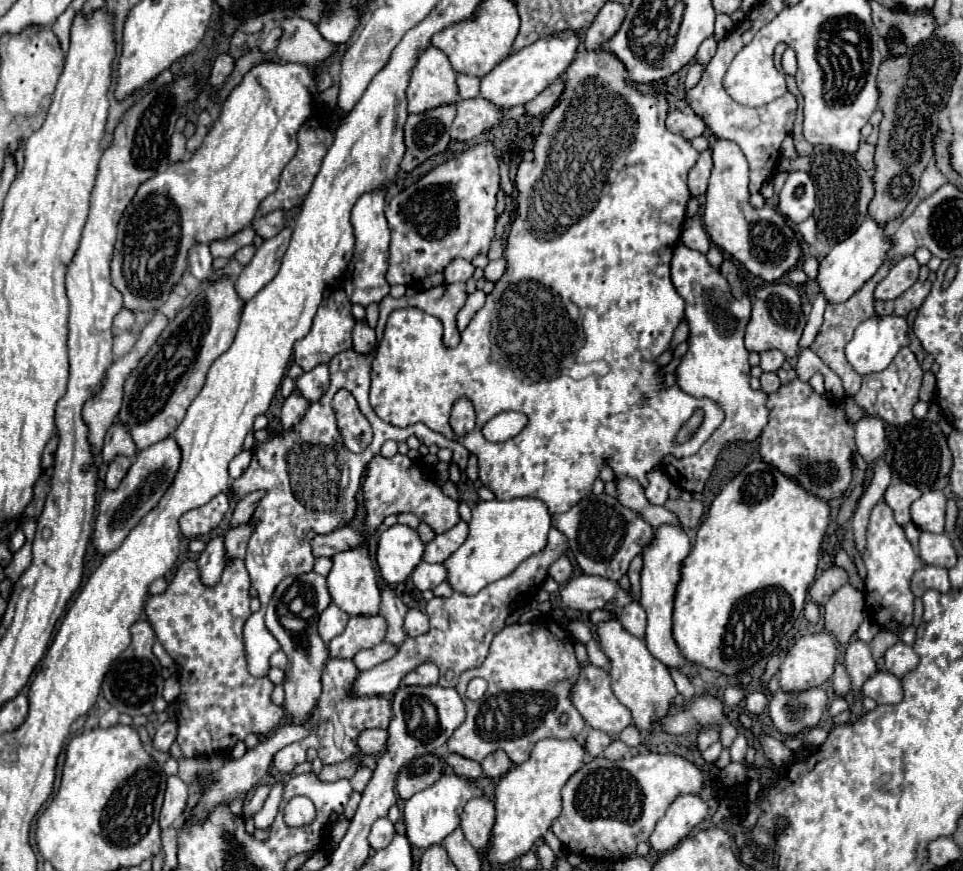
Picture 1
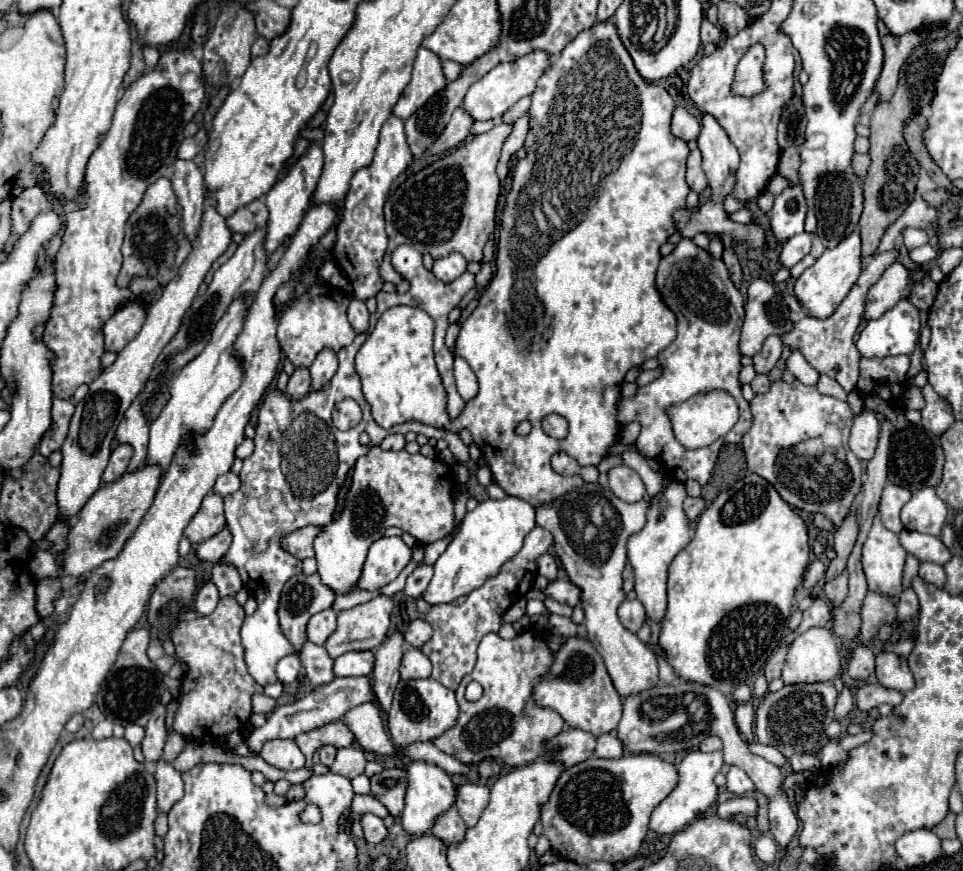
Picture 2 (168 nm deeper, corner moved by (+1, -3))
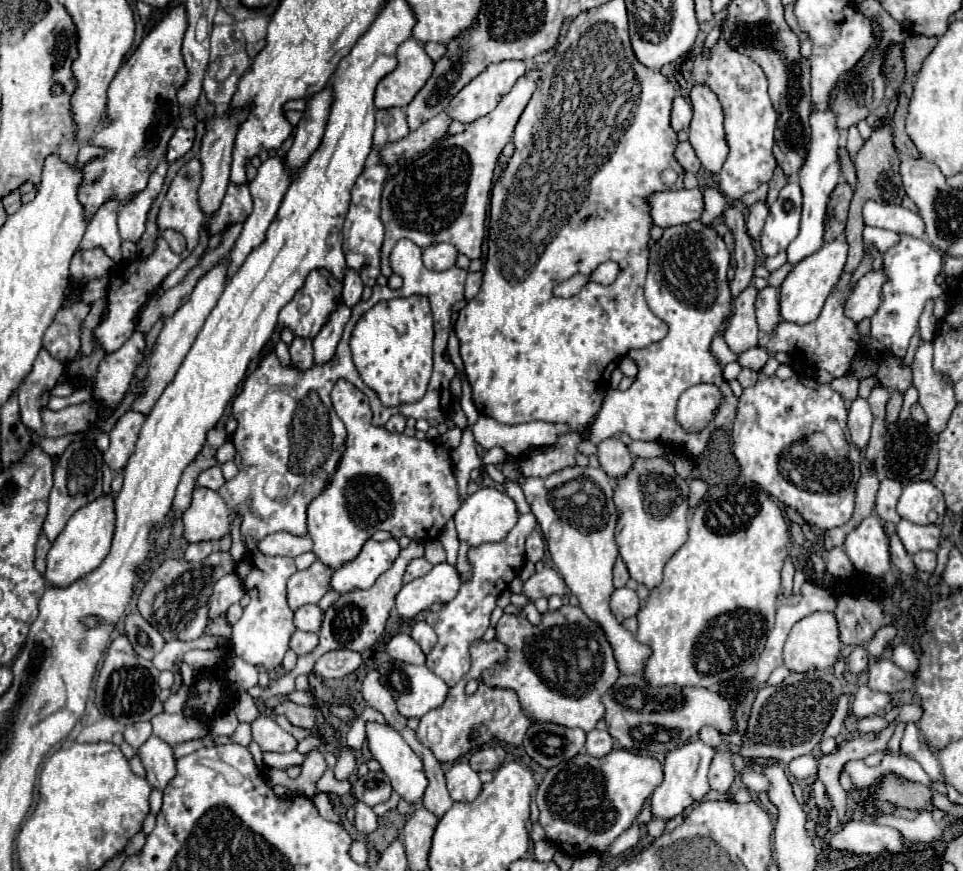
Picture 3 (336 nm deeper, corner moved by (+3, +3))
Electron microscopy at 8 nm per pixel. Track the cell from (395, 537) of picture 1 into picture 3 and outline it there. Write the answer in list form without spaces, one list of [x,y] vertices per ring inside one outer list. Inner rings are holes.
[[[394,538],[384,542],[368,540],[352,562],[346,562],[340,568],[332,570],[330,588],[338,594],[346,594],[356,588],[370,588],[376,578],[392,566],[398,554],[400,546]]]

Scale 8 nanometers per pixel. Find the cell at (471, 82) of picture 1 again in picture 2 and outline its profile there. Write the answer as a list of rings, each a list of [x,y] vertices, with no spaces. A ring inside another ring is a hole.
[[[446,60],[446,62],[442,62],[442,70],[444,70],[446,80],[448,80],[448,82],[452,82],[452,80],[456,80],[456,76],[460,76],[462,66],[460,66],[460,64],[456,64],[456,62]]]

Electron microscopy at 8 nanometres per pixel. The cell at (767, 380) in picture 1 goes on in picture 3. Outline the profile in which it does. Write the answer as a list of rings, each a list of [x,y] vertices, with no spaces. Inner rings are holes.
[[[744,368],[740,374],[738,374],[738,378],[736,378],[738,382],[740,382],[740,386],[742,388],[748,388],[748,386],[754,386],[756,384],[756,380],[758,380],[758,372],[754,372],[754,370],[748,370],[748,368]]]

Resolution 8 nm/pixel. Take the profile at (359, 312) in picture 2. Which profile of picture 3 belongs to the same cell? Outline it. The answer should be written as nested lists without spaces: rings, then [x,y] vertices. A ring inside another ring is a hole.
[[[348,266],[344,268],[344,288],[342,288],[342,300],[346,306],[354,306],[356,302],[360,302],[360,296],[362,296],[362,280],[360,280],[360,274],[356,270],[350,270]]]

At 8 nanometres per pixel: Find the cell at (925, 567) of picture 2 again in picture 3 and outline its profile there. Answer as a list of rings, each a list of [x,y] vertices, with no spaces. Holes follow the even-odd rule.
[[[918,552],[912,556],[912,560],[922,572],[934,572],[936,568],[936,552]]]

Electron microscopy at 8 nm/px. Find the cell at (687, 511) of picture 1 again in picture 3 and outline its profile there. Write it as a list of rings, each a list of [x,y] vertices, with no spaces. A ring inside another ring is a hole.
[[[692,480],[690,482],[690,506],[696,506],[698,500],[706,494],[708,484],[704,480]]]

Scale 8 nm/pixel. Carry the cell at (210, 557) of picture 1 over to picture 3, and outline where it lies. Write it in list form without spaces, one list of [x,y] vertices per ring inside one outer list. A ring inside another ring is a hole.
[[[204,606],[204,608],[200,608],[196,612],[196,616],[188,622],[186,630],[182,630],[182,634],[178,636],[178,640],[188,642],[188,640],[200,638],[204,634],[204,630],[206,630],[206,624],[208,624],[208,606]]]

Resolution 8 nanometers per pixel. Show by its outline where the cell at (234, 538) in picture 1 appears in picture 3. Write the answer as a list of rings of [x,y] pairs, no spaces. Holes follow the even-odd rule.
[[[228,574],[228,576],[220,578],[216,582],[212,598],[208,602],[208,622],[222,616],[242,596],[244,596],[244,586],[242,586],[242,580],[236,574]]]

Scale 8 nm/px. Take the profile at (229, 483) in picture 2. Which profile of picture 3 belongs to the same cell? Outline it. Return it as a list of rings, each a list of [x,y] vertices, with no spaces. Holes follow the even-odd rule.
[[[218,464],[206,468],[196,478],[196,486],[204,486],[204,488],[210,488],[210,490],[218,490],[222,484],[224,484],[224,476],[222,476],[222,470],[220,470]]]

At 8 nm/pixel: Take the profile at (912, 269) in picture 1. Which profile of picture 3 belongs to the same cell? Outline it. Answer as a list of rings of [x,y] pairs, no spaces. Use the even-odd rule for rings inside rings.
[[[876,270],[876,272],[864,274],[856,282],[856,286],[852,288],[850,296],[846,298],[844,314],[850,320],[854,320],[856,324],[860,320],[864,320],[864,318],[872,318],[872,314],[880,306],[880,292],[882,292],[882,284],[884,282],[886,282],[884,270]]]

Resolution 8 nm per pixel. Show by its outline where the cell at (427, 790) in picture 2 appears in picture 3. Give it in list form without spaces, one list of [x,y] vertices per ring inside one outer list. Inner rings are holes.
[[[366,722],[366,740],[368,740],[368,748],[374,756],[374,760],[380,762],[384,774],[390,778],[392,788],[410,804],[416,804],[422,800],[424,790],[428,786],[428,780],[422,772],[422,760],[410,750],[410,746],[402,740],[402,736],[390,728],[388,724],[378,724],[378,722]]]

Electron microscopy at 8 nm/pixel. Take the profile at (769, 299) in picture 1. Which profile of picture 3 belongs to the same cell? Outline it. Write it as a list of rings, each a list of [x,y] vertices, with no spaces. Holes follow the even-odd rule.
[[[748,286],[734,302],[732,318],[724,330],[724,340],[734,354],[742,354],[758,344],[758,324],[754,312],[754,300],[758,290]]]

